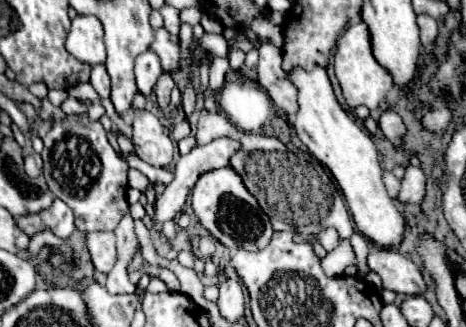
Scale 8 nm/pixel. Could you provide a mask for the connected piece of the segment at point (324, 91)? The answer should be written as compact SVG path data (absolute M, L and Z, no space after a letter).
M295 66L295 70L287 72L287 78L297 88L299 110L293 118L293 128L299 140L319 162L323 162L331 170L347 200L357 230L385 248L395 248L401 242L405 220L393 206L393 200L383 186L381 166L371 134L365 132L361 124L355 118L349 118L349 114L341 108L325 68L315 66L313 70L303 70L301 66Z

